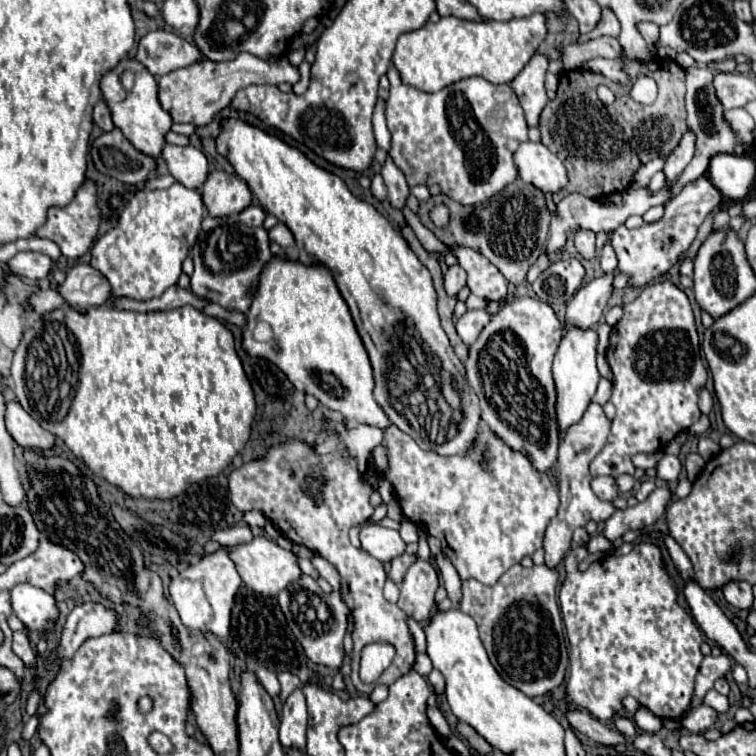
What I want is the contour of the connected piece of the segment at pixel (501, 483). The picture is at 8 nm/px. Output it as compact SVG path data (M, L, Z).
M392 424L386 428L382 444L388 448L390 462L386 480L406 520L442 542L442 552L452 560L462 580L476 578L482 584L494 584L510 566L518 564L524 556L532 556L542 546L542 534L560 504L558 488L524 454L510 450L498 436L482 432L468 456L438 456L436 452L420 450L408 434Z

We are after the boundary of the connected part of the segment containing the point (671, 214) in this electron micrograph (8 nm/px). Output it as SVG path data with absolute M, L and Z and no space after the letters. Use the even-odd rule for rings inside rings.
M702 176L690 184L686 184L668 204L664 216L654 224L644 224L636 230L628 230L626 226L620 226L612 232L610 244L614 246L614 252L618 256L618 270L622 274L630 276L632 286L644 286L658 278L662 272L670 270L672 264L680 260L684 250L692 244L696 238L698 226L704 222L704 218L718 206L722 206L724 198L718 194L714 184L708 180L708 176Z

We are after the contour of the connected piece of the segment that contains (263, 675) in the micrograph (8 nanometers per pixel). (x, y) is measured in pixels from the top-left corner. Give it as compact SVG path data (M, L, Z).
M258 668L256 670L256 678L258 678L258 682L266 688L266 692L270 694L270 696L278 696L278 692L280 692L280 684L278 684L278 680L276 680L276 676L270 672L270 670L266 670L266 668Z

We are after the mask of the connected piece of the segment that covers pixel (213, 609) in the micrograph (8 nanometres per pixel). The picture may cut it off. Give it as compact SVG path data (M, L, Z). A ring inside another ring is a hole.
M218 550L202 558L196 566L182 570L178 578L170 582L170 598L186 628L210 632L216 638L226 638L230 632L230 610L240 584L242 580L234 570L234 562L226 558L226 550Z

